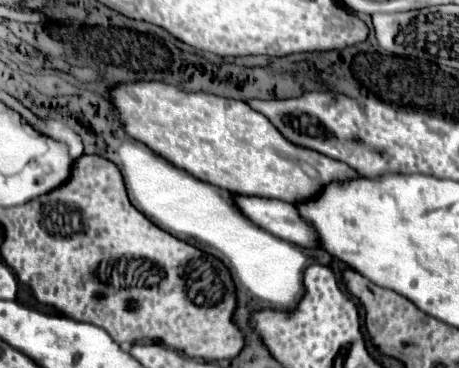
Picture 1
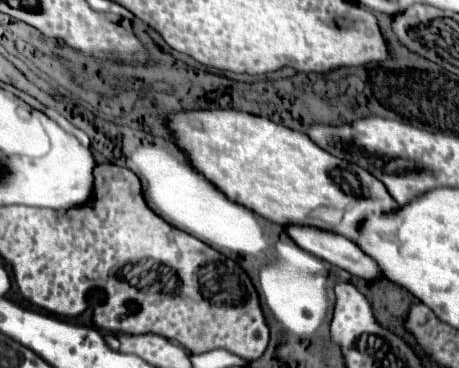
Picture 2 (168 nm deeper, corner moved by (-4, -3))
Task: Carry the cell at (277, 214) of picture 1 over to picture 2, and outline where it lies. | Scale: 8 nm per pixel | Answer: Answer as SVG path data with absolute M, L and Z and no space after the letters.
M286 227L288 235L304 247L308 253L348 271L350 275L356 275L366 281L376 281L384 279L384 271L376 261L370 259L356 243L348 241L342 235L330 233L330 231L320 231L314 227Z

